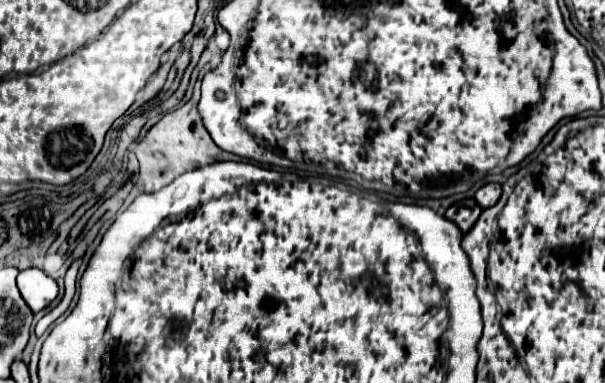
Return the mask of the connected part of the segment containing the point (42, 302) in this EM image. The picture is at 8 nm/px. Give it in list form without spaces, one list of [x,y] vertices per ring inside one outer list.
[[[38,268],[18,274],[18,290],[34,312],[40,312],[58,296],[58,284]]]

